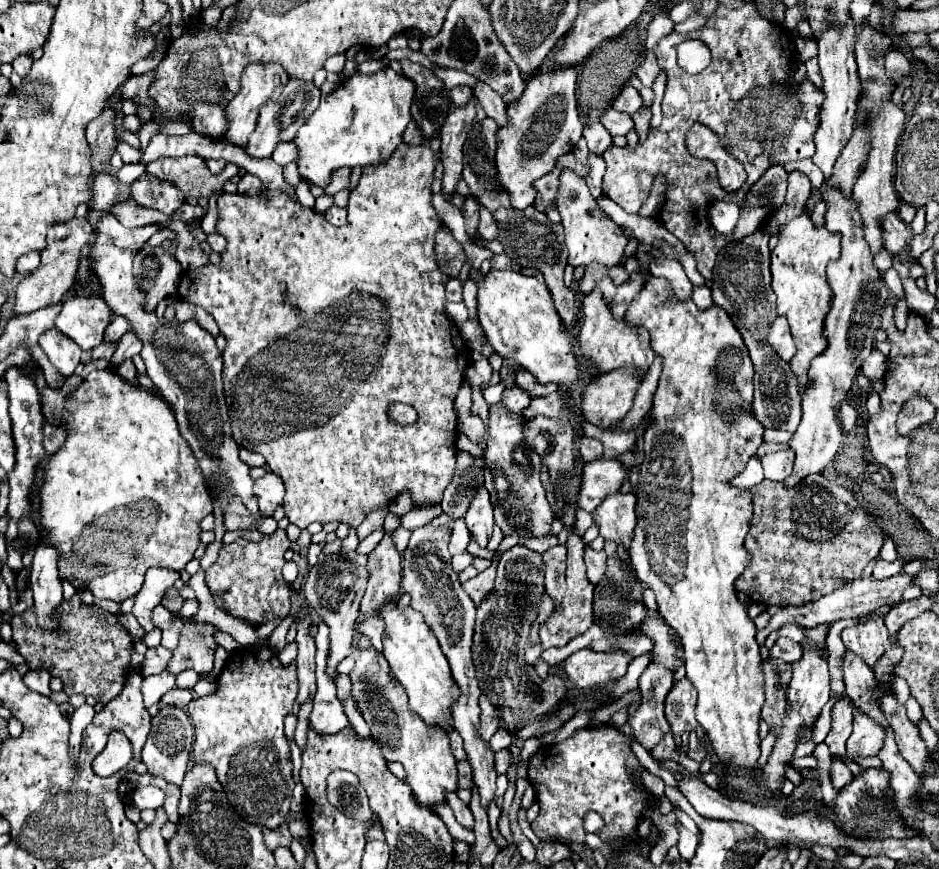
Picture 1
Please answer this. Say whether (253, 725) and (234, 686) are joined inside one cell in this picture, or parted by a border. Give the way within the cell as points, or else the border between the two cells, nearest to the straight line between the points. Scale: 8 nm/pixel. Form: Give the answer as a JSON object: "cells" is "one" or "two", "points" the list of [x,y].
{"cells":"one","points":[[254,724]]}

